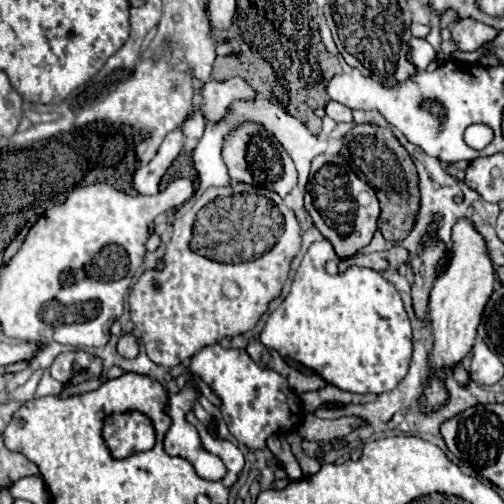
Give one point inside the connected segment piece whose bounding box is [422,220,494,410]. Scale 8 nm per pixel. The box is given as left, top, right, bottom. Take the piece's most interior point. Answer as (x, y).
(459, 295)

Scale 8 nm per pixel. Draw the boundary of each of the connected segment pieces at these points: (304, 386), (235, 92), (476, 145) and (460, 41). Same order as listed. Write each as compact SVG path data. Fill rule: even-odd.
M290 368L288 370L288 384L294 392L308 392L308 390L318 390L322 386L326 386L326 382L320 376L304 376L302 372Z
M234 76L228 80L210 80L202 86L200 90L202 94L202 104L200 104L200 112L204 114L204 118L212 124L218 124L222 118L228 116L230 112L230 104L236 100L256 100L258 92L242 78Z
M472 124L466 128L466 134L464 134L466 144L474 150L484 150L492 142L492 138L494 138L494 132L486 124Z
M458 20L452 28L452 40L456 42L460 52L474 52L482 44L494 40L498 36L496 28L490 28L488 24L482 24L478 20Z

